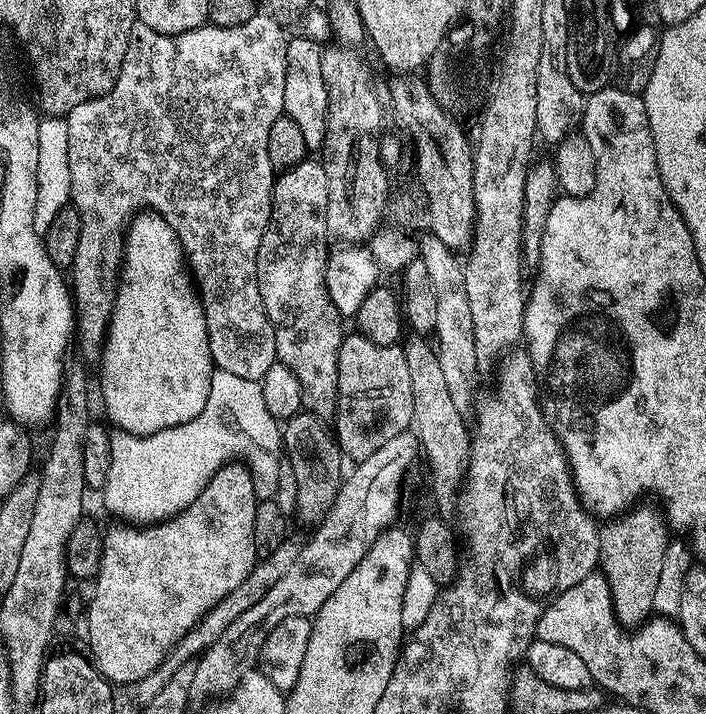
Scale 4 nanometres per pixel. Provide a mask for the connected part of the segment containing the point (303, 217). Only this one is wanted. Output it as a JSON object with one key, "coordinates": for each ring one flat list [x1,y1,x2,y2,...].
{"coordinates":[[306,158,298,166,287,168,286,171,279,173,272,181,272,213,270,222,262,234,262,242,258,246,258,258,256,259,256,277,258,278,258,290,262,294,262,306,266,306,266,314,274,326,274,338,276,339,276,359,279,363,290,366,294,370,294,376,302,386,304,394,304,408,307,411,321,418,332,418,336,414,336,399,338,398,338,350,342,346,346,329,343,328,340,311,330,302,328,291,324,286,324,270,328,261,330,251,330,233,326,222,326,202,328,201,328,183,326,182,326,170,323,163,316,158]]}

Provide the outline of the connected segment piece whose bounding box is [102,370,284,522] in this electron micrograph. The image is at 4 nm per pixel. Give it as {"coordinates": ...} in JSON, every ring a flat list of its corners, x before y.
{"coordinates":[[219,370,213,371,212,381,210,382,210,394,206,398,206,406,202,410,202,414,198,414,198,418,194,418,185,424,179,424,176,428,167,428,161,432,155,432,149,436,135,436,130,432,123,432,116,430,109,435,110,444,110,468,106,474,106,482,102,489,104,495,104,504,110,511,120,516,128,522,159,522,161,520,169,519,180,513,186,506,190,506,190,502,194,502,194,498,198,498,198,494,202,494,202,490,210,482,212,475,224,464,229,463,233,459,232,456,236,452,236,448,240,452,244,452,248,448,248,452,252,455,250,459,250,467,258,477,261,485,271,485,275,477,280,475,282,467,282,453,284,450,284,437,282,435,282,428,278,421,270,414,270,410,266,410,266,398,262,398,262,386,260,381,251,380,250,378,238,378,238,374,226,374]]}

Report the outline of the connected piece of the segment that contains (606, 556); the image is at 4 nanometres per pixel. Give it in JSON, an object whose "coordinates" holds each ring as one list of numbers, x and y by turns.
{"coordinates":[[648,504,638,507,628,508,623,514,609,519,605,523,608,524,605,528,603,525,599,529,600,559,598,564,608,579,616,618,624,626,638,626,653,615,654,589,658,586,662,558,666,554,666,546,670,539,669,521,665,513,661,509,660,513,658,509,651,508]]}

